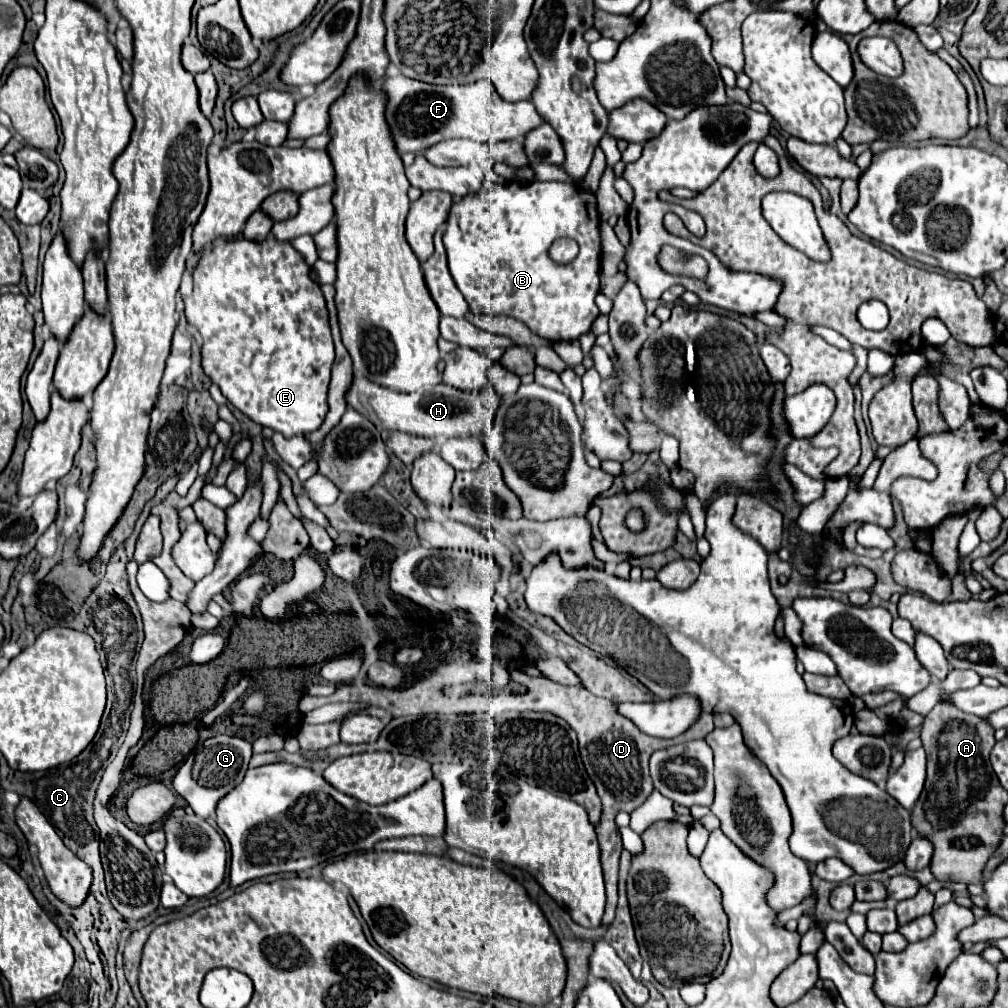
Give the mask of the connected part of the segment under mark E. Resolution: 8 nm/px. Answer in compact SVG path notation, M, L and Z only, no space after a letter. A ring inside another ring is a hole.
M270 236L260 244L238 238L214 246L202 254L194 270L194 292L184 304L188 322L198 328L204 342L204 372L240 412L288 438L312 432L324 422L328 412L326 390L334 362L328 310L320 286L310 280L310 268L290 242L276 242Z

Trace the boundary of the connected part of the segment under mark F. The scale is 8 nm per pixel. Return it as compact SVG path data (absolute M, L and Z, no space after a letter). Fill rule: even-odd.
M396 76L396 78L386 78L382 82L382 88L388 94L388 108L386 108L386 120L390 124L396 148L400 154L404 152L416 152L420 154L422 150L448 140L448 138L470 138L476 142L483 142L482 146L474 146L474 160L468 166L483 166L488 163L488 157L485 155L487 151L487 142L490 140L522 140L526 132L530 132L532 128L542 124L540 114L536 112L532 102L506 102L498 96L494 84L490 84L490 80L478 80L476 84L466 84L466 86L434 86L434 84L426 84L420 80L412 80L406 76Z

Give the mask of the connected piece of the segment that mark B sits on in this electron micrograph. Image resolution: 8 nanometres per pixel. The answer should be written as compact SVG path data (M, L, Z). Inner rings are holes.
M558 180L532 182L532 184L484 182L478 194L464 196L458 204L452 206L448 216L448 228L446 224L438 228L434 236L436 250L430 256L430 260L422 264L426 286L442 316L464 318L470 306L472 314L512 316L524 322L532 334L548 342L576 340L578 336L590 330L594 318L598 316L598 306L594 302L600 288L598 276L600 276L600 252L602 252L598 228L600 228L600 216L596 210L596 198L592 192L584 188L576 188L574 184L558 182ZM556 236L568 236L578 242L580 252L570 264L554 264L548 258L548 246L554 242Z

